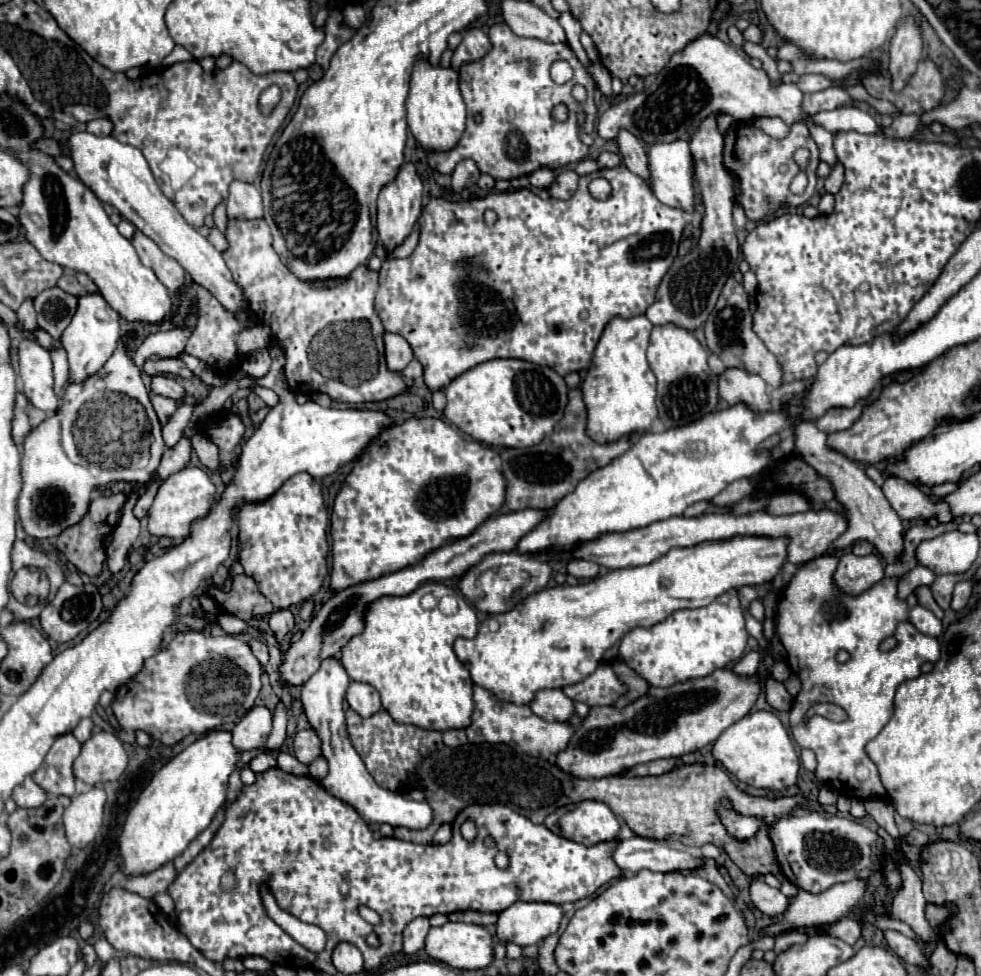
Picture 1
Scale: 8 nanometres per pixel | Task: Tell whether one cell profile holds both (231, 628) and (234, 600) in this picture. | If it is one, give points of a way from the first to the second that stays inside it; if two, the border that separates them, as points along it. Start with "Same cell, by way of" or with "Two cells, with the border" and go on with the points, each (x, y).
Two cells, with the border (222, 611), (234, 614), (234, 616), (237, 616), (238, 618), (241, 618), (242, 620), (246, 621)

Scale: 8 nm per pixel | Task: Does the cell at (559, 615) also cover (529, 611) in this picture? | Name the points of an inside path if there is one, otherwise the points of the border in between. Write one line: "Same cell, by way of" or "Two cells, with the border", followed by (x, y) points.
Same cell, by way of (544, 609)

